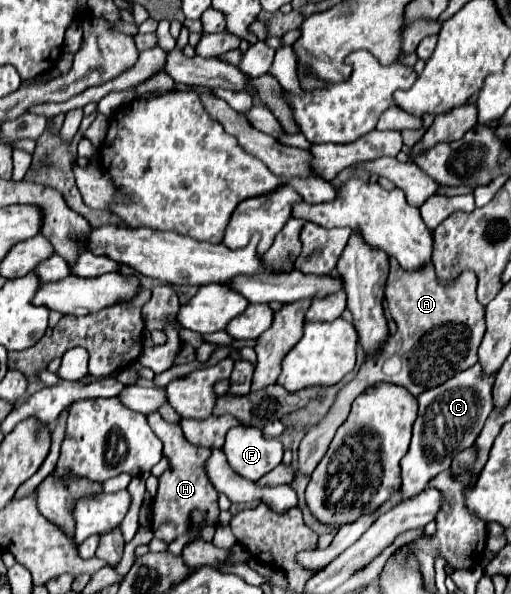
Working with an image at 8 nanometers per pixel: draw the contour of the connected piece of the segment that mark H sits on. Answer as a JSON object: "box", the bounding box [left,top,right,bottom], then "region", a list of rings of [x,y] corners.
{"box":[146,412,220,542],"region":[[[158,412],[146,414],[146,420],[154,434],[162,440],[164,444],[164,456],[168,458],[170,466],[162,474],[160,484],[158,484],[158,494],[152,502],[152,532],[156,538],[172,542],[180,534],[184,534],[190,526],[190,512],[200,510],[206,516],[206,524],[216,524],[216,518],[220,514],[218,510],[218,492],[212,488],[212,482],[206,476],[206,460],[210,458],[210,452],[204,448],[198,448],[190,444],[184,438],[184,432],[178,424],[170,424],[162,420]]]}

